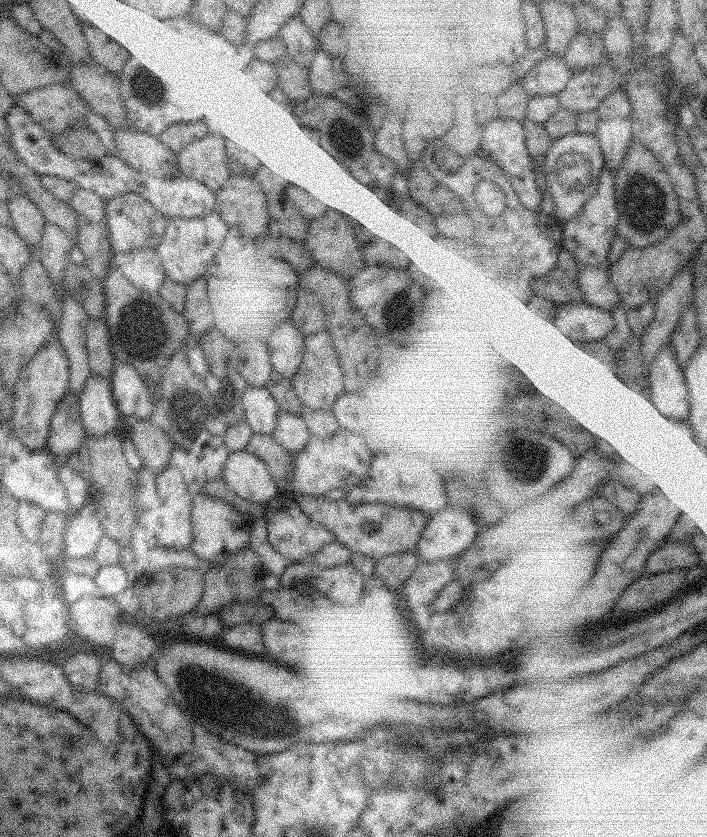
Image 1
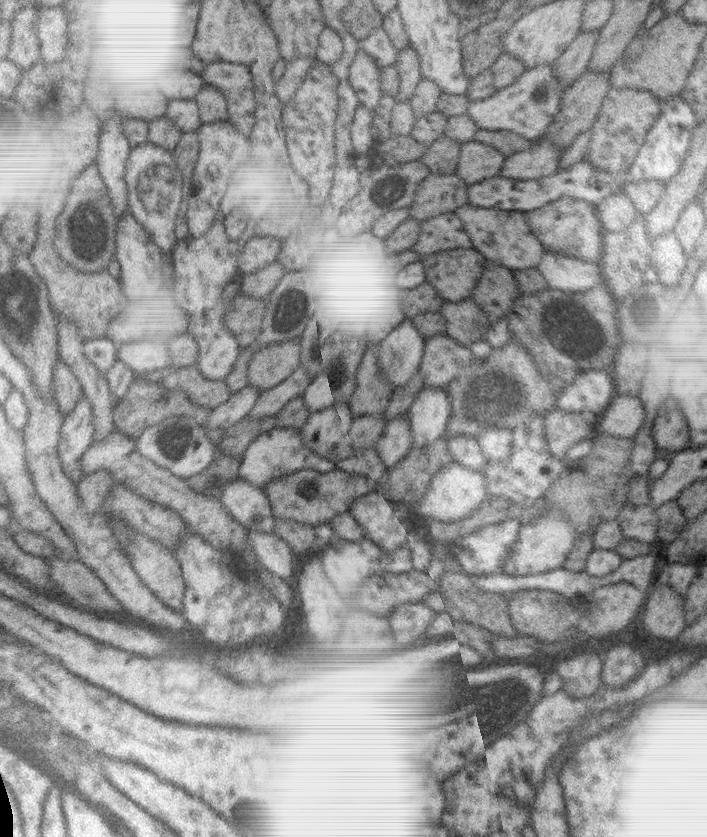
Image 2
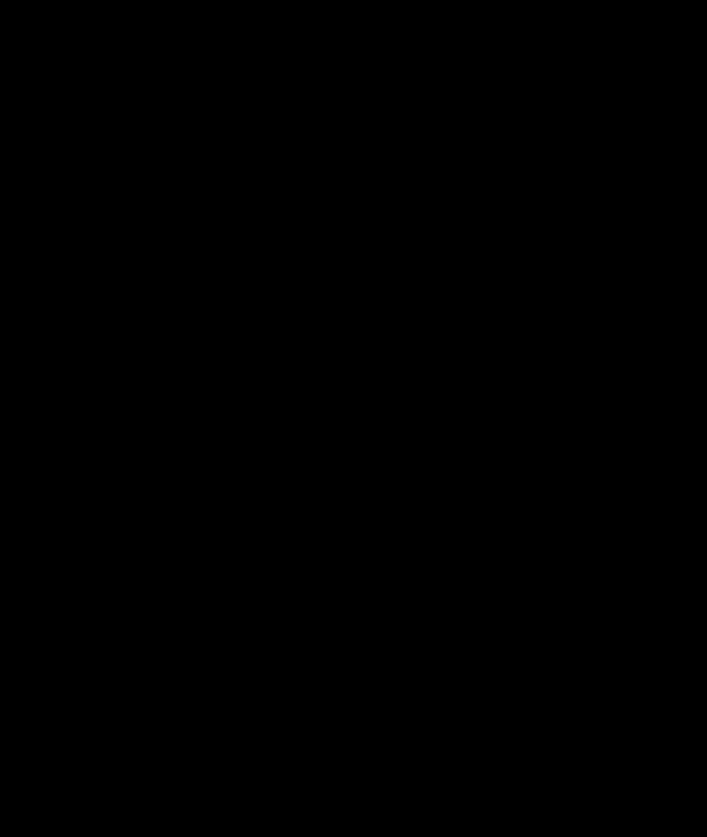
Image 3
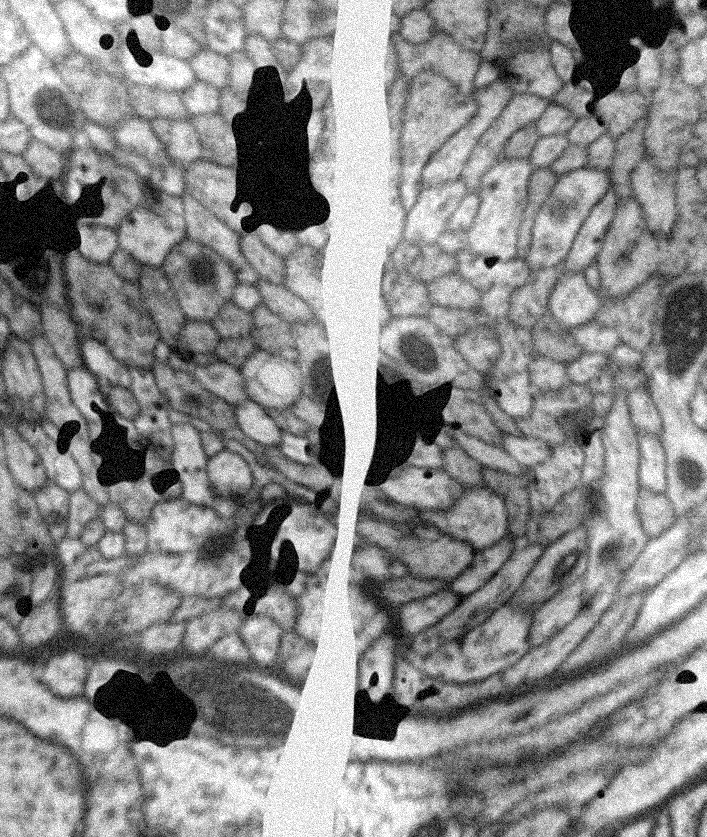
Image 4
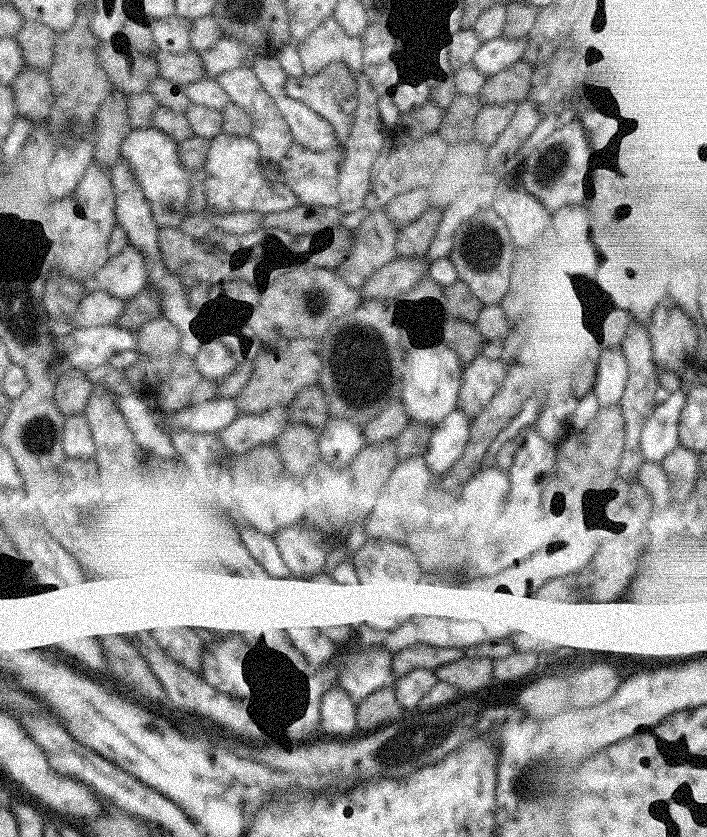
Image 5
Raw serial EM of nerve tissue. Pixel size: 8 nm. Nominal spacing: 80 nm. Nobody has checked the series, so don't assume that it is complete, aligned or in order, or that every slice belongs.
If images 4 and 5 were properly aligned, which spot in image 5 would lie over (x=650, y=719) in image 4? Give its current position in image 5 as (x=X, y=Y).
(x=60, y=726)

